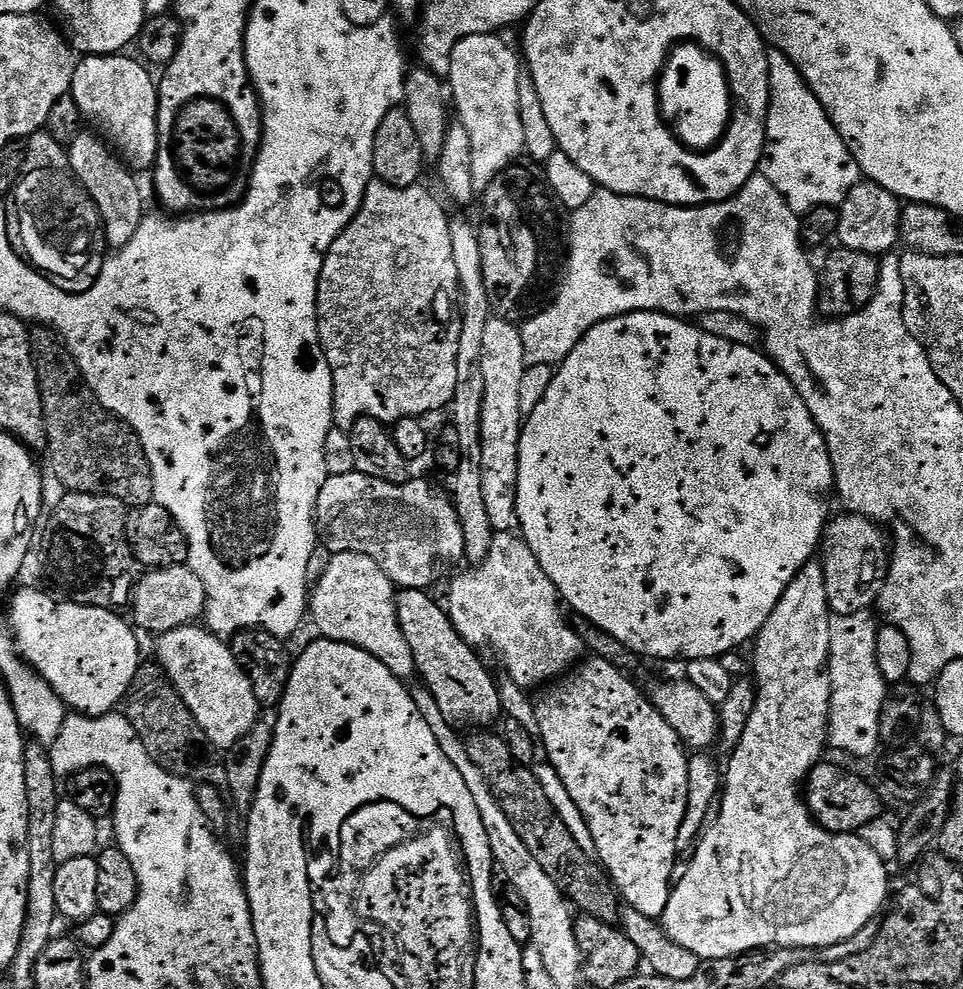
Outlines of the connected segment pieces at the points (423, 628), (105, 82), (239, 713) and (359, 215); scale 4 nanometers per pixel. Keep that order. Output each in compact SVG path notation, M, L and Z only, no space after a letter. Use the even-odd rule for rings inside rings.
M403 589L397 595L399 622L416 654L420 672L426 676L426 684L448 723L461 729L487 729L504 712L499 683L475 653L475 647L458 634L447 611L428 595L425 589Z
M128 54L85 55L76 65L70 95L85 121L93 120L101 128L99 131L106 137L107 143L133 169L151 169L160 149L156 125L158 84L147 72L149 69L139 59L136 60L131 60Z
M204 626L175 628L163 633L159 640L160 645L156 648L157 654L160 655L158 663L179 690L180 697L186 702L189 711L195 712L196 720L208 735L208 741L211 742L212 747L217 750L232 747L235 749L245 736L251 735L257 727L256 719L260 716L260 700L256 697L256 688L252 685L251 678L244 673L245 665L238 659L237 653L235 656L224 645L227 643L221 637L215 632L209 632Z
M373 182L364 190L364 205L356 211L350 230L345 230L328 251L318 286L316 303L318 334L328 364L332 367L332 391L335 403L339 407L341 404L352 418L367 418L381 422L424 418L427 417L427 412L436 412L439 408L447 409L451 405L452 397L457 395L456 387L461 383L458 378L461 332L461 321L458 319L458 293L461 291L461 286L457 263L454 262L454 245L451 242L449 219L449 213L444 213L443 206L424 189L424 186L395 188L383 182Z

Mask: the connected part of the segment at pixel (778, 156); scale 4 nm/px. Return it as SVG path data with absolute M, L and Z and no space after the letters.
M808 84L771 85L766 140L762 175L797 214L841 205L862 180L860 167L848 144Z

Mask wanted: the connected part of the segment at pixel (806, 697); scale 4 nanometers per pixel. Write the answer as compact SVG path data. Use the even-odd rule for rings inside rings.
M813 558L805 564L804 569L790 582L788 589L782 594L778 606L770 614L770 618L755 637L756 653L752 656L752 668L756 671L758 683L757 702L745 732L731 753L732 761L728 764L728 785L724 788L724 801L720 804L720 817L716 825L708 832L708 837L696 848L692 861L688 864L688 873L679 877L673 887L672 897L662 917L662 927L668 937L678 946L690 950L701 961L721 960L731 956L741 956L744 952L755 952L771 948L832 948L843 940L852 940L876 915L881 915L880 907L888 900L888 868L883 858L859 835L843 832L827 832L822 825L816 823L816 817L808 810L805 797L802 795L802 785L817 764L825 759L824 747L830 744L830 721L832 718L832 677L828 666L830 642L834 631L834 616L828 606L826 594L826 578L824 565L819 559Z

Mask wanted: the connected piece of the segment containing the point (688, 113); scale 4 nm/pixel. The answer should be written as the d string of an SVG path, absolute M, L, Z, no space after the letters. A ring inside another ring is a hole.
M674 49L668 50L668 64L660 70L660 82L654 84L654 100L656 114L670 114L678 124L682 136L692 142L693 146L700 144L710 146L714 143L712 136L712 96L708 87L714 82L720 82L720 70L714 58L702 54L702 50L693 51Z

